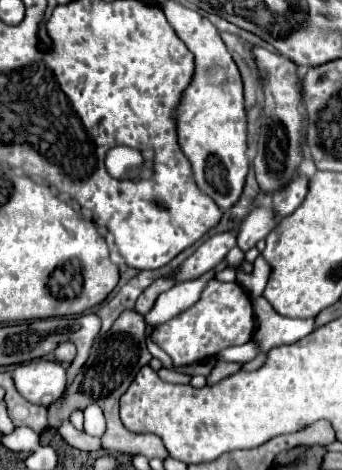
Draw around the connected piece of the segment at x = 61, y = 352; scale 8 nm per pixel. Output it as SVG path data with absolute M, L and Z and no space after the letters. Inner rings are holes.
M71 342L59 344L57 350L55 350L55 358L57 358L59 362L73 362L75 356L77 356L77 348L75 348L75 344L71 344Z

